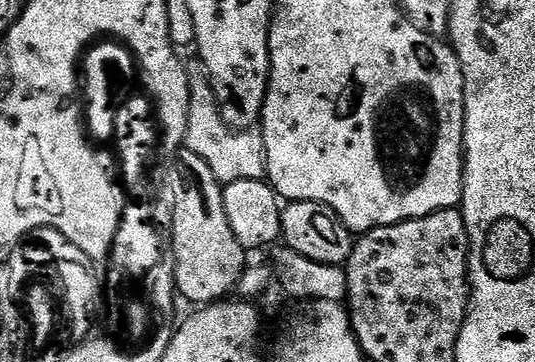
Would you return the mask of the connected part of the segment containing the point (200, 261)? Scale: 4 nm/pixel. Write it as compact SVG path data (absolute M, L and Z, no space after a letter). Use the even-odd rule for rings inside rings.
M184 148L181 165L182 161L187 172L187 197L180 196L175 204L169 234L175 252L173 285L179 288L185 300L192 301L192 306L202 307L224 300L230 294L227 292L238 286L243 270L249 264L249 253L241 243L237 243L237 235L233 235L233 227L229 227L229 219L225 219L223 186L213 171L209 171L205 159Z

